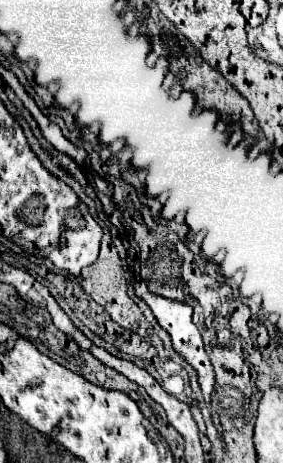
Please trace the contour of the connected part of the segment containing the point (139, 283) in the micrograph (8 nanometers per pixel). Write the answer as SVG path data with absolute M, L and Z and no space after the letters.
M134 276L134 286L136 286L136 296L142 298L142 300L152 308L152 312L154 312L158 324L160 324L164 330L168 330L168 334L170 334L170 338L172 338L172 344L174 344L174 350L180 352L180 354L196 368L196 372L198 372L198 382L200 382L204 400L206 400L206 404L210 406L210 394L212 394L212 388L214 388L214 372L212 372L212 364L210 364L210 360L208 360L208 356L206 356L206 352L204 352L202 336L200 336L198 328L196 328L194 322L192 322L192 308L190 308L188 304L180 302L180 300L168 300L168 298L164 298L164 296L158 296L158 294L150 292L150 290L148 290L148 284L146 284L140 276Z

